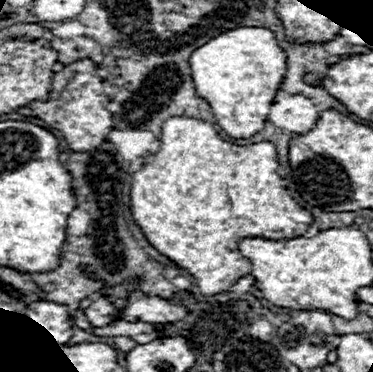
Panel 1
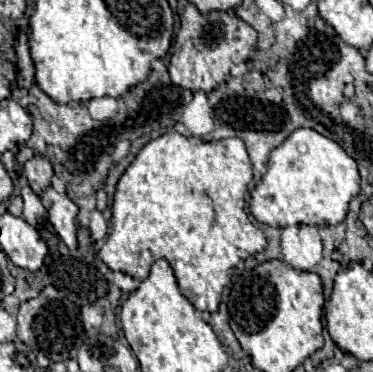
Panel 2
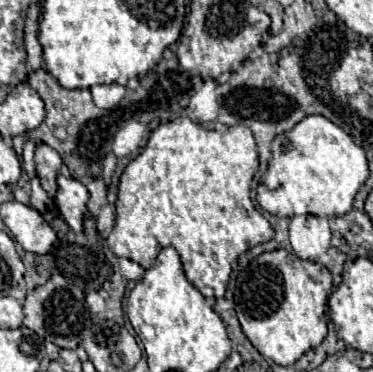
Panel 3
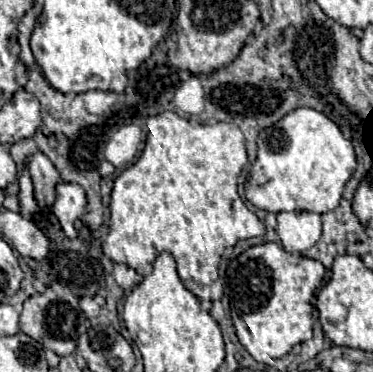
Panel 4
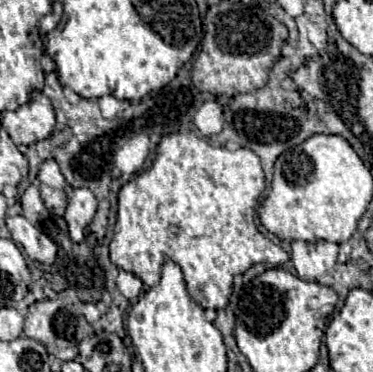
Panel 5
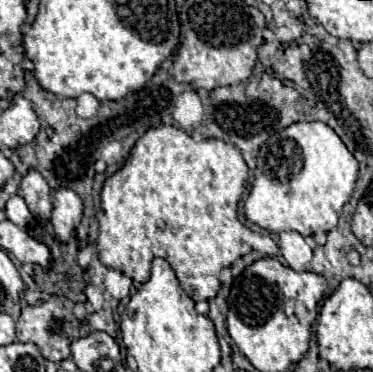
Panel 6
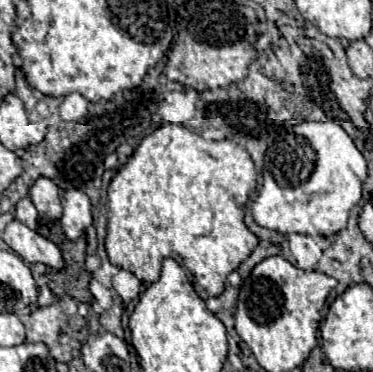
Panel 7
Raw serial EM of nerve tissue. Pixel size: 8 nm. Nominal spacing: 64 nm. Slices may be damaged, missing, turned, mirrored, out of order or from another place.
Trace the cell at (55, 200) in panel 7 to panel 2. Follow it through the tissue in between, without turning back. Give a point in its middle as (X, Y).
(38, 170)

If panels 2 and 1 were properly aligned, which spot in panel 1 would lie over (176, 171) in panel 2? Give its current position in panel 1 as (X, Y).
(168, 188)

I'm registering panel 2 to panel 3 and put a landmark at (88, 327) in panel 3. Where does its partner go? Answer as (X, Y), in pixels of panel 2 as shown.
(82, 340)

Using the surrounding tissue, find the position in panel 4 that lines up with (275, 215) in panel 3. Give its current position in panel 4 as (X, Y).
(264, 209)

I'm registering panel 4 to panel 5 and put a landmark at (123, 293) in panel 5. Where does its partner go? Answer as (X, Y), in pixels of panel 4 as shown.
(117, 285)

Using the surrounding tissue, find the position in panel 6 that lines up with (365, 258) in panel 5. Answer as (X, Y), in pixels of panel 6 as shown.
(354, 244)

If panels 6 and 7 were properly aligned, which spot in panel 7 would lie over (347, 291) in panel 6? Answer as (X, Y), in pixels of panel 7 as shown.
(356, 291)

